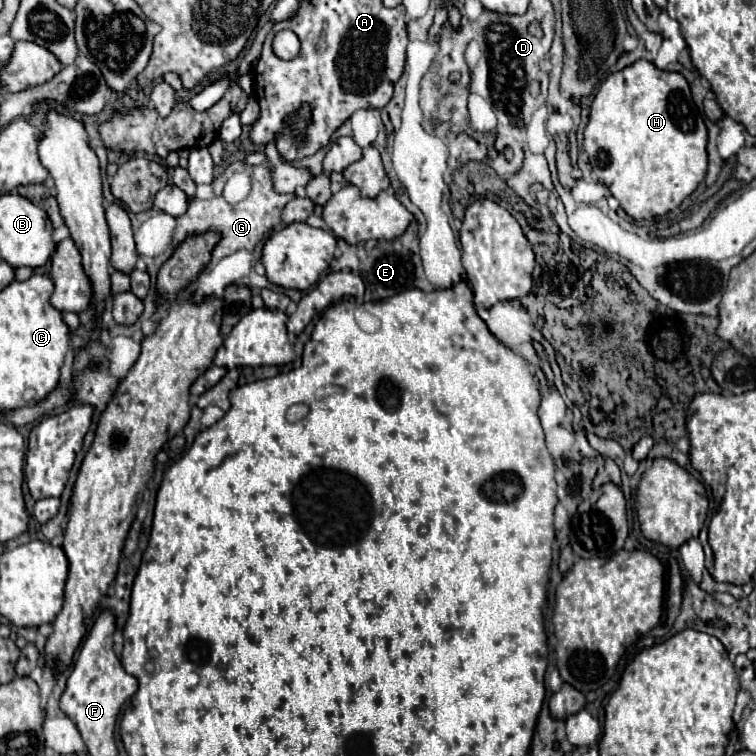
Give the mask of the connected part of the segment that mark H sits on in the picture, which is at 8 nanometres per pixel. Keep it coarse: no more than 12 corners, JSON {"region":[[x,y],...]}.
{"region":[[680,73],[608,75],[584,149],[636,221],[706,177],[706,125]]}

